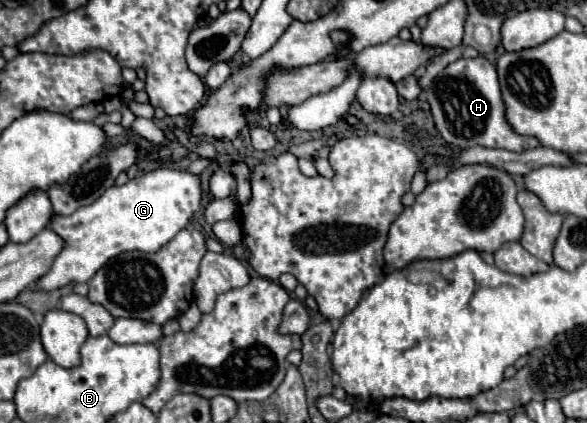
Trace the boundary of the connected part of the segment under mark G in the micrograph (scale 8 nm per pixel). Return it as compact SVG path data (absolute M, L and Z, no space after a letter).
M157 168L135 180L129 180L123 186L111 186L93 204L75 210L71 216L57 216L51 220L51 228L65 240L65 248L55 258L51 270L37 282L37 288L55 290L69 282L89 282L91 276L101 266L107 264L107 260L115 258L121 252L129 252L129 250L157 252L157 250L161 250L161 246L165 246L169 240L173 240L175 234L189 224L193 214L201 208L201 200L203 200L201 178L197 174L175 170L175 168Z

